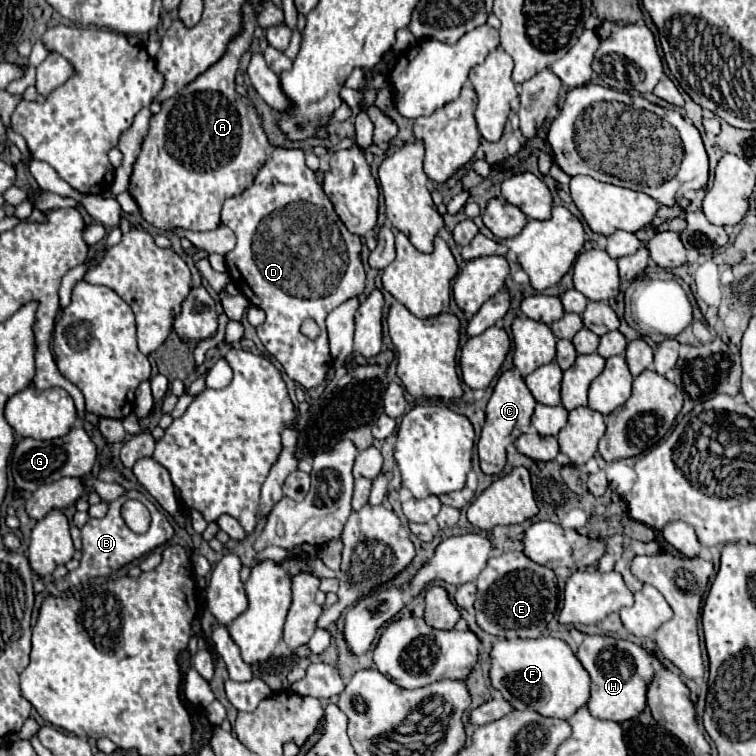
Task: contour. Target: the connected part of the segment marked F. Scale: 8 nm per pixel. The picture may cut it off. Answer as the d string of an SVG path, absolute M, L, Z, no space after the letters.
M553 636L537 640L503 640L493 644L491 684L503 692L503 698L517 710L533 710L541 716L569 720L589 702L589 674L571 652L571 648Z

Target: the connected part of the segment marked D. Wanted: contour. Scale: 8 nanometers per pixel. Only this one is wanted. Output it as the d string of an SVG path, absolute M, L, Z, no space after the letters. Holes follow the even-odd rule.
M275 146L269 162L263 164L253 186L249 186L249 190L243 190L233 198L227 198L221 210L221 224L231 228L237 236L235 248L225 254L229 276L233 284L249 298L249 302L259 306L267 314L265 322L257 326L257 336L261 338L265 350L271 356L275 356L275 360L283 366L287 376L307 390L319 386L333 364L325 330L327 314L339 304L343 304L347 298L363 294L365 288L361 238L351 234L335 214L333 204L323 192L323 184L319 180L321 176L323 170L313 172L311 168L307 168L303 150ZM305 320L317 322L321 332L315 340L307 338L301 332L301 324Z

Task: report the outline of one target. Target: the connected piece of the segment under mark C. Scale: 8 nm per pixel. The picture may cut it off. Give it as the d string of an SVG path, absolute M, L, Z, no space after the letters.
M507 370L499 376L493 396L487 404L487 420L477 444L477 452L479 452L479 462L481 462L481 470L489 476L501 474L505 468L505 448L515 442L517 436L525 434L531 426L531 417L535 409L535 398L531 394L525 380L521 378L521 374L517 374L515 370Z

